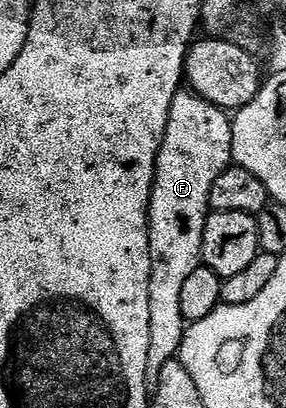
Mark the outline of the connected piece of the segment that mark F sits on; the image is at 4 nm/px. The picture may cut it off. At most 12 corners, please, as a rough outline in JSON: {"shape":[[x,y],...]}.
{"shape":[[190,88],[151,189],[147,383],[179,357],[231,117]]}

